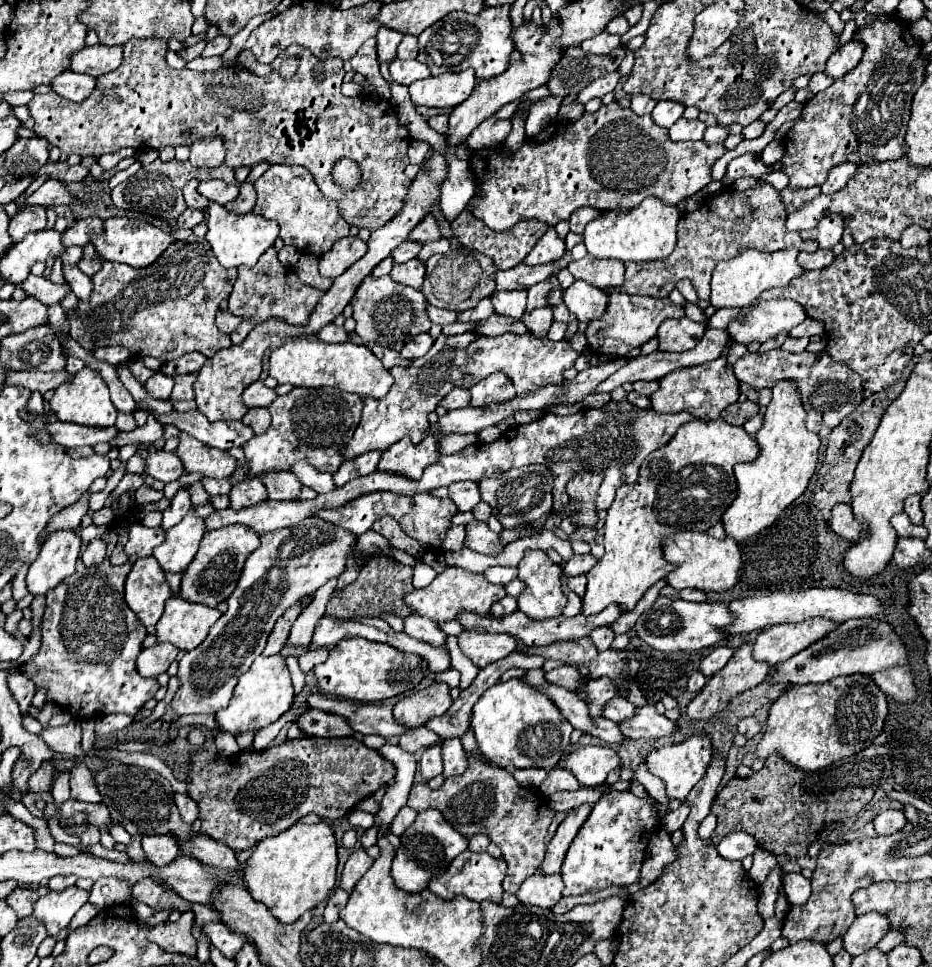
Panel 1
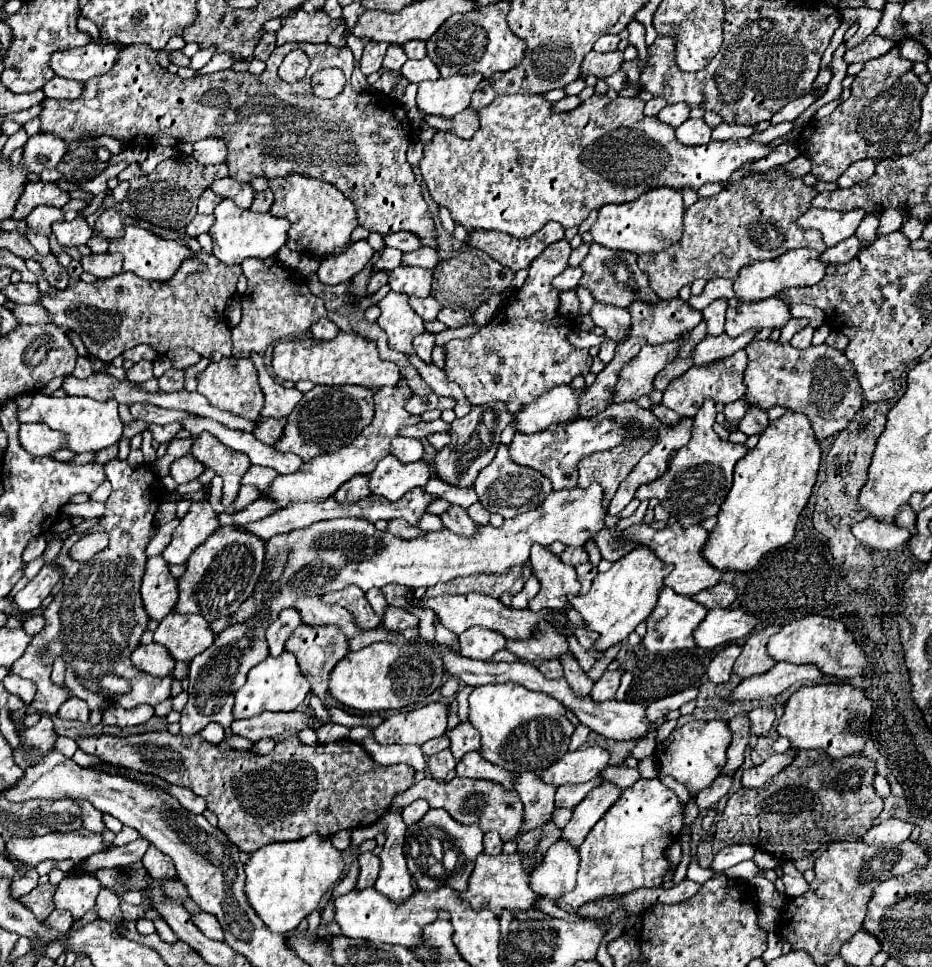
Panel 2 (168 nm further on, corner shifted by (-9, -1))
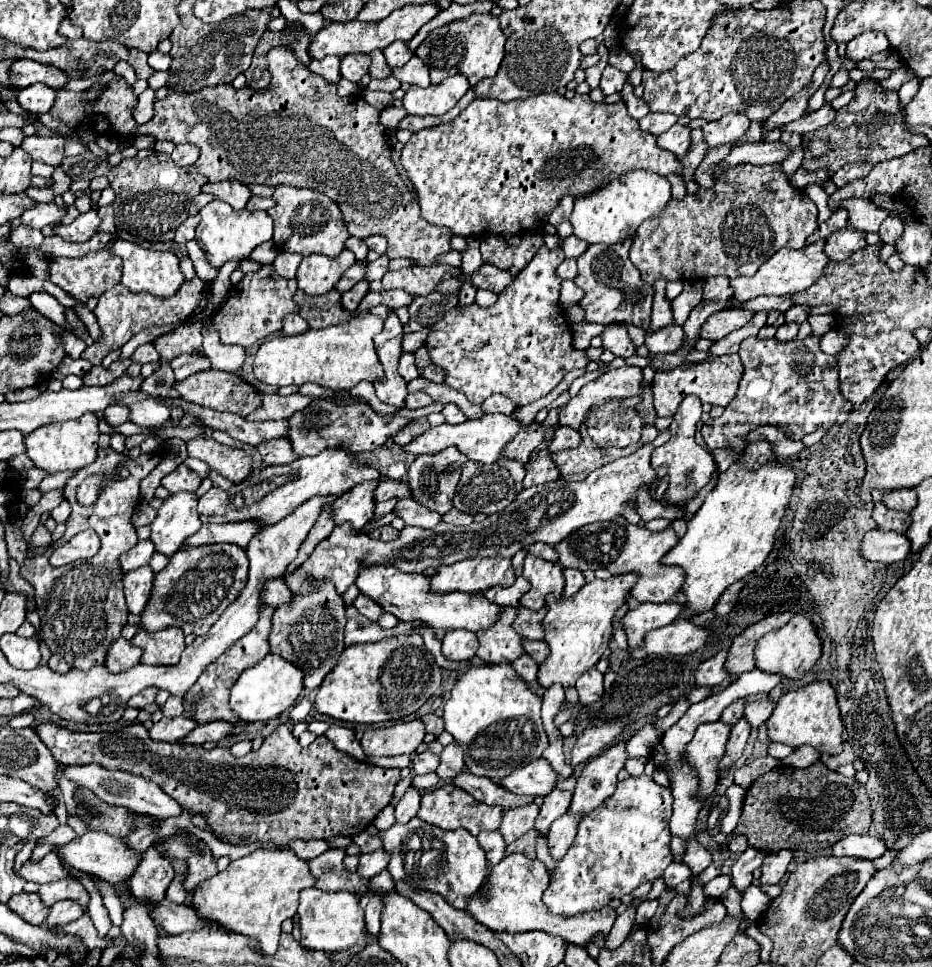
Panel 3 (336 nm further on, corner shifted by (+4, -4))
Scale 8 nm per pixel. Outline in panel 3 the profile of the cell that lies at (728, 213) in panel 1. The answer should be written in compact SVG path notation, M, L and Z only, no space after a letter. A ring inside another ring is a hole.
M740 164L740 166L732 166L728 170L722 170L720 176L714 178L714 188L706 190L706 188L698 188L696 194L686 194L684 200L670 200L666 204L666 208L656 216L650 218L646 222L642 222L642 226L638 228L640 234L636 234L634 244L630 248L630 260L632 264L642 272L642 278L652 284L658 278L664 278L666 282L670 280L700 280L700 278L710 278L710 276L728 276L728 278L738 278L738 276L754 276L756 270L770 258L774 256L780 248L788 246L788 248L802 248L806 244L806 238L816 230L818 226L818 210L814 206L814 202L804 196L800 190L796 190L790 182L786 182L786 178L782 178L782 166L754 166L754 164Z

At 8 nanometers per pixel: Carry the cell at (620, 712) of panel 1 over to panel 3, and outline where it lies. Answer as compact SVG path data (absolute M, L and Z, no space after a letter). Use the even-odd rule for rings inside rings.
M522 640L522 646L526 650L526 654L530 654L536 662L542 662L542 658L546 658L546 644L542 640Z

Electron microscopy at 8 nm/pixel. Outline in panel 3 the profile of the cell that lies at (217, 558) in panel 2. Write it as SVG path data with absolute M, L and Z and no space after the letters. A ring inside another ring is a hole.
M208 544L178 550L168 566L154 578L150 600L146 602L140 624L146 632L158 632L170 626L180 628L184 634L202 636L244 590L248 582L248 558L244 548L234 544Z

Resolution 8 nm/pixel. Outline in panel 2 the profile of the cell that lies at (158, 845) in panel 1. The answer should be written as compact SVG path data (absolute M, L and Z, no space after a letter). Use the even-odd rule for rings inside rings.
M151 845L147 849L147 853L143 855L143 865L147 865L147 871L155 879L173 879L173 877L177 877L175 867L171 863L171 857L163 855L155 845Z

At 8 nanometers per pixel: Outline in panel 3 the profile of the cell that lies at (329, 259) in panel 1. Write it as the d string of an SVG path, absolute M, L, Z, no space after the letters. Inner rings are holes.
M342 250L342 254L336 258L328 258L324 254L310 254L310 256L302 258L302 262L296 270L298 288L312 296L326 294L334 288L334 282L338 282L338 278L354 262L356 262L356 258L350 250Z

